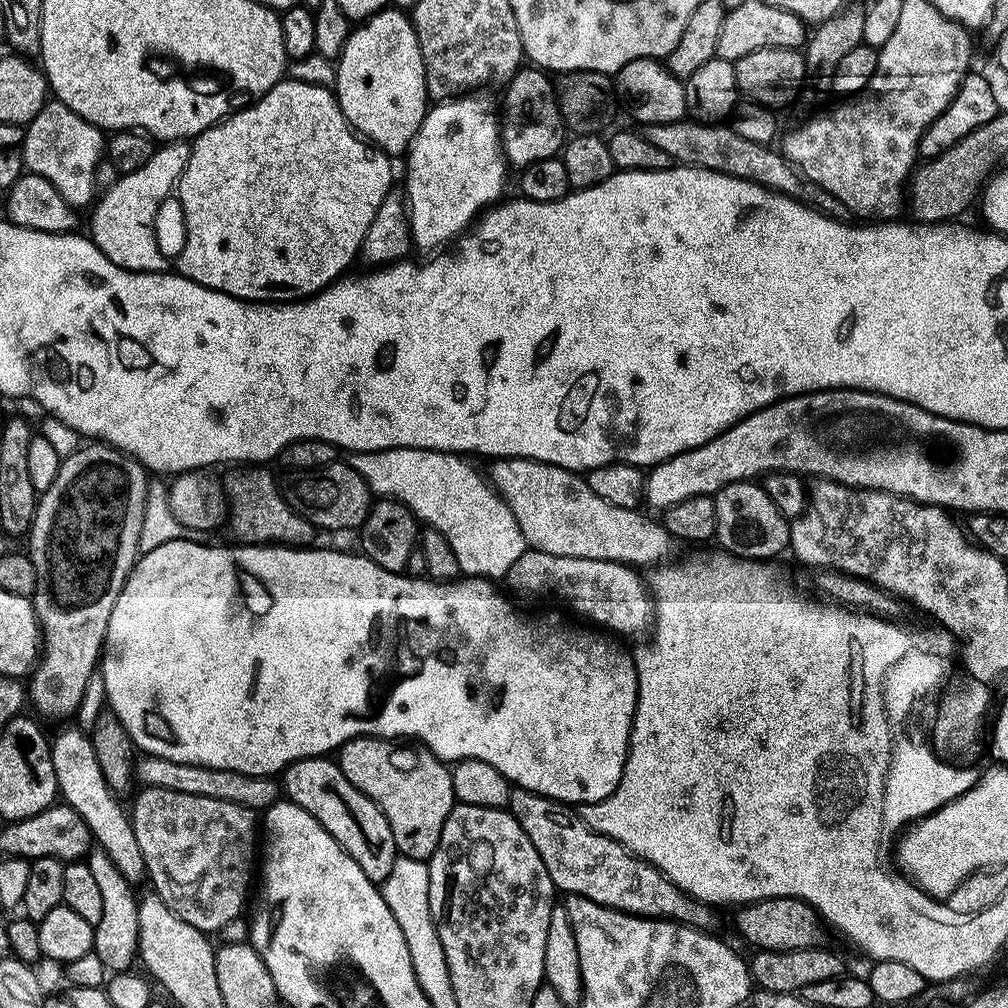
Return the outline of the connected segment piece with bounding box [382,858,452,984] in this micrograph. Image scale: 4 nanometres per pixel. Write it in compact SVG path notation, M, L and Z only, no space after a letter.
M397 859L394 872L390 874L390 878L386 878L382 891L386 906L390 906L398 926L402 926L406 946L410 946L410 962L414 962L414 974L418 982L420 984L452 984L450 966L446 962L446 950L442 950L442 942L438 938L438 930L430 914L428 864L422 860Z

